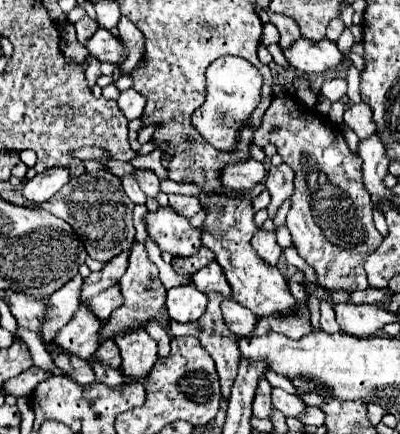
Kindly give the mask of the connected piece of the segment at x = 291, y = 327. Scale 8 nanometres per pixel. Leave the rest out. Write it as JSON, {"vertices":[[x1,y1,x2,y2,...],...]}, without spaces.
{"vertices":[[300,302,298,304,298,312,290,314,290,316,260,318,252,336,264,336,264,334,270,334,270,332,280,332,280,334,284,334,288,338,294,338,294,340,298,340,300,336,312,332,308,304]]}

